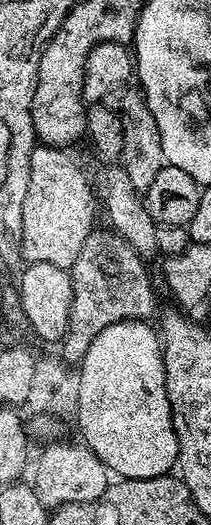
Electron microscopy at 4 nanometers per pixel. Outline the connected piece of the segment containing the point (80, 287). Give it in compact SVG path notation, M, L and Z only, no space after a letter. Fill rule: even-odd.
M98 228L87 239L87 243L83 243L79 259L75 259L69 270L73 298L69 326L63 338L66 362L80 363L91 342L108 325L120 321L149 319L157 309L153 281L149 278L148 267L145 266L148 264L140 253L121 238L121 234L105 229Z

